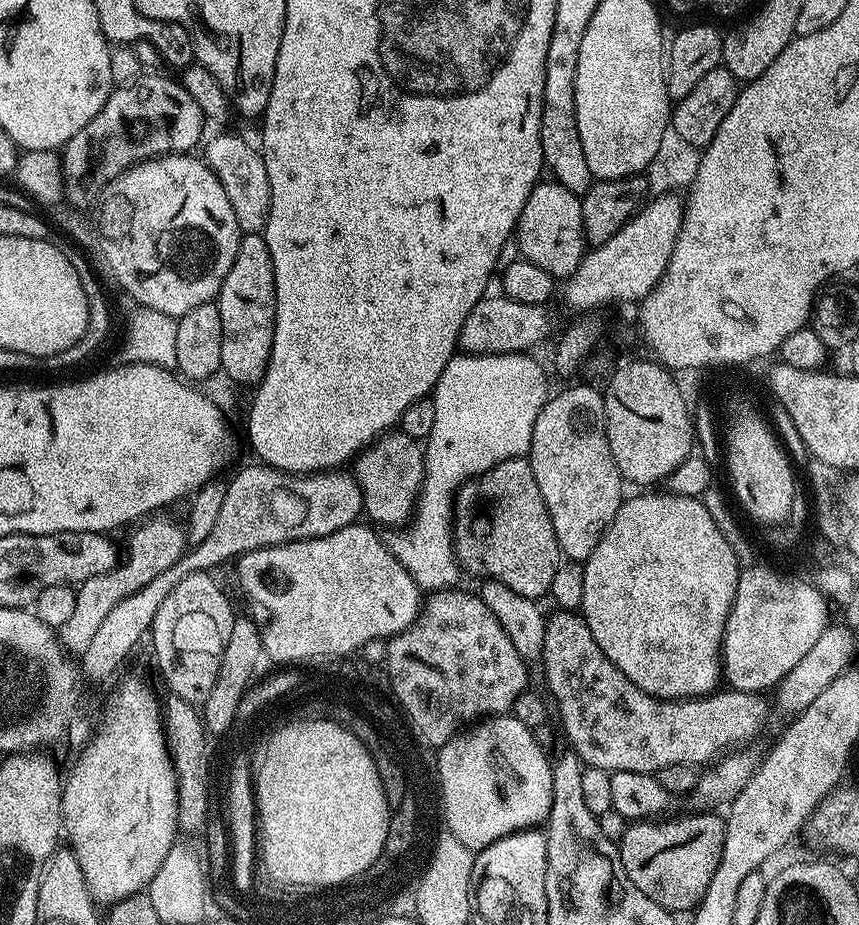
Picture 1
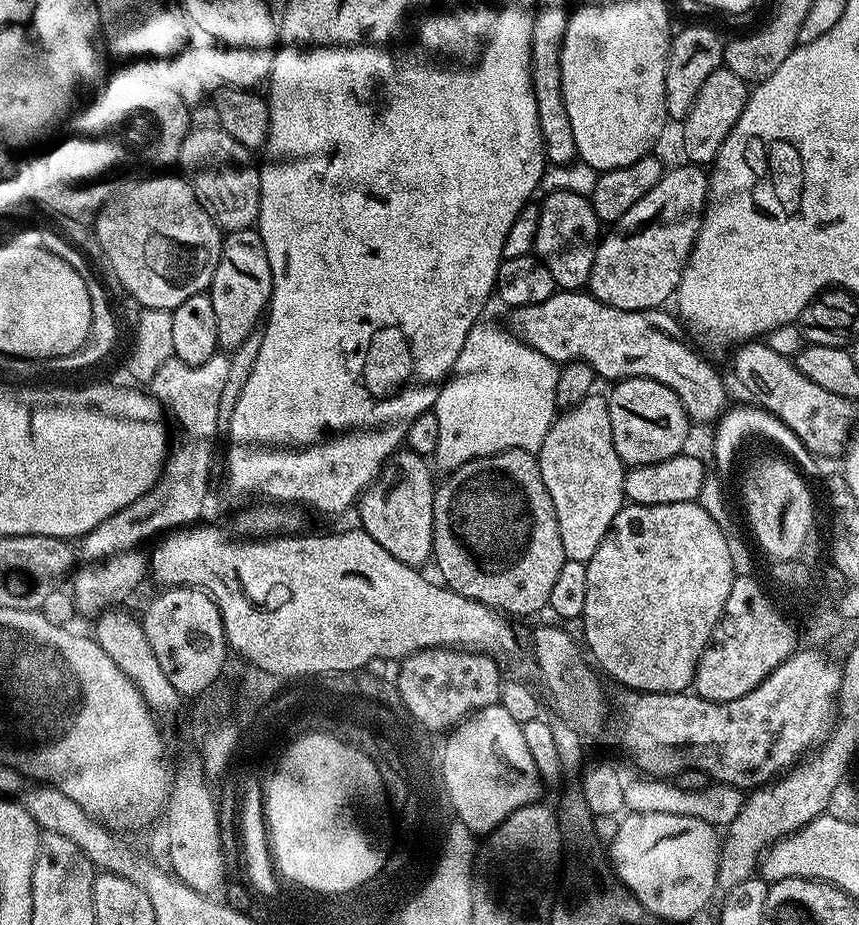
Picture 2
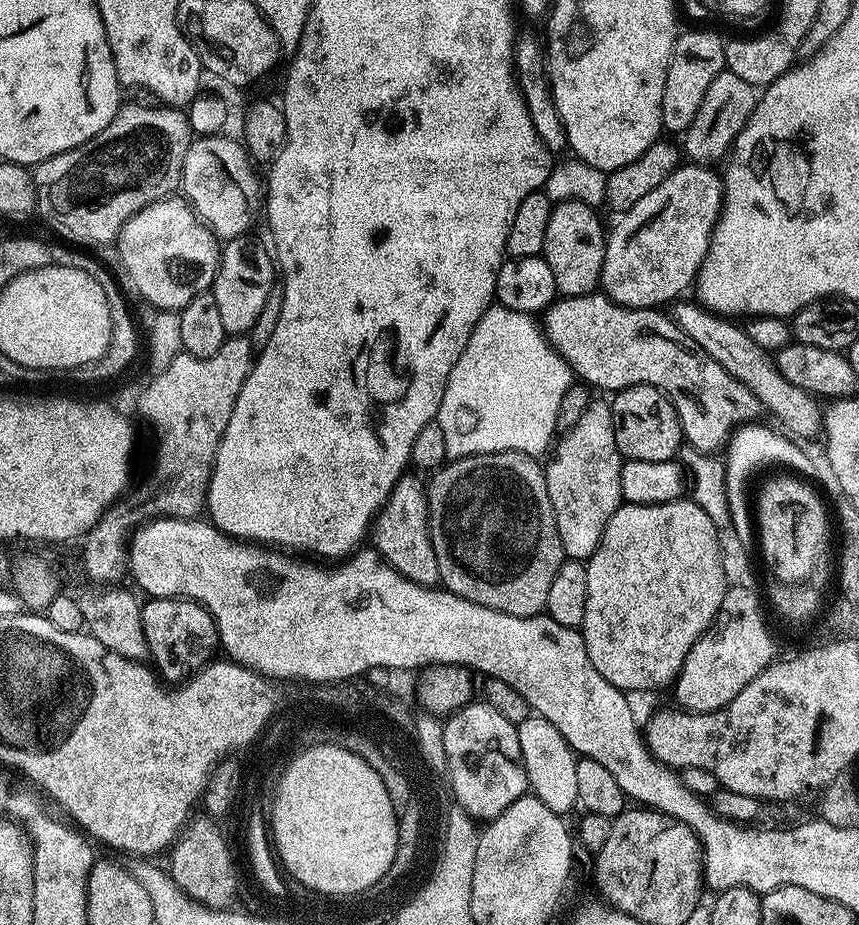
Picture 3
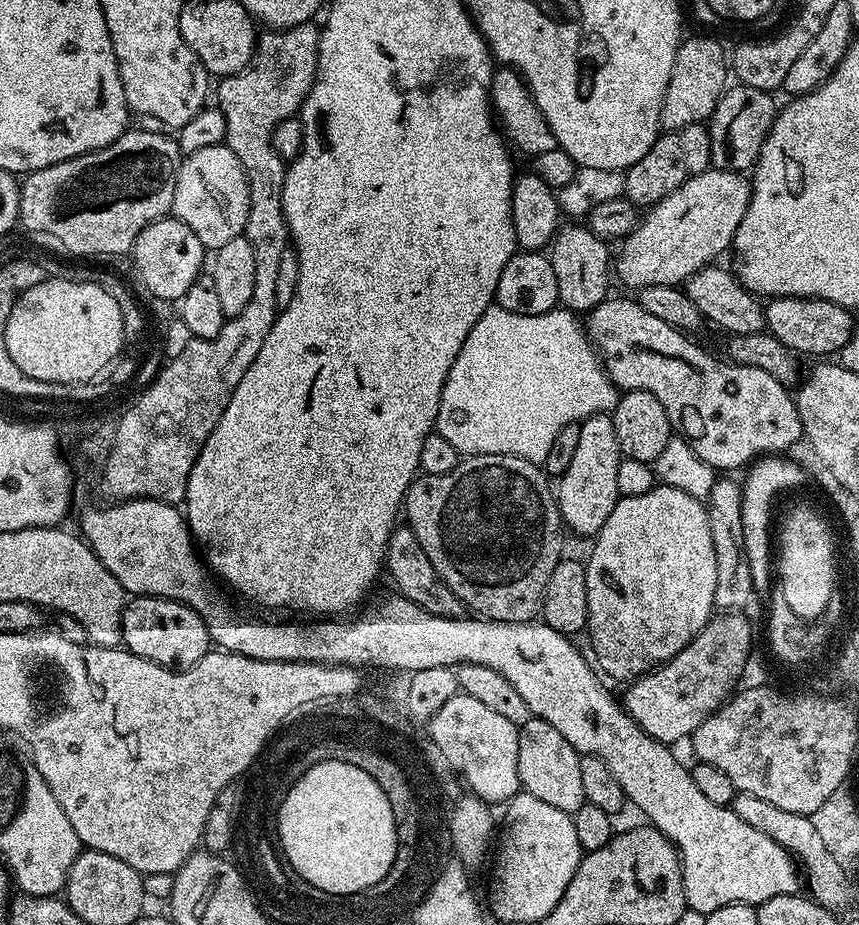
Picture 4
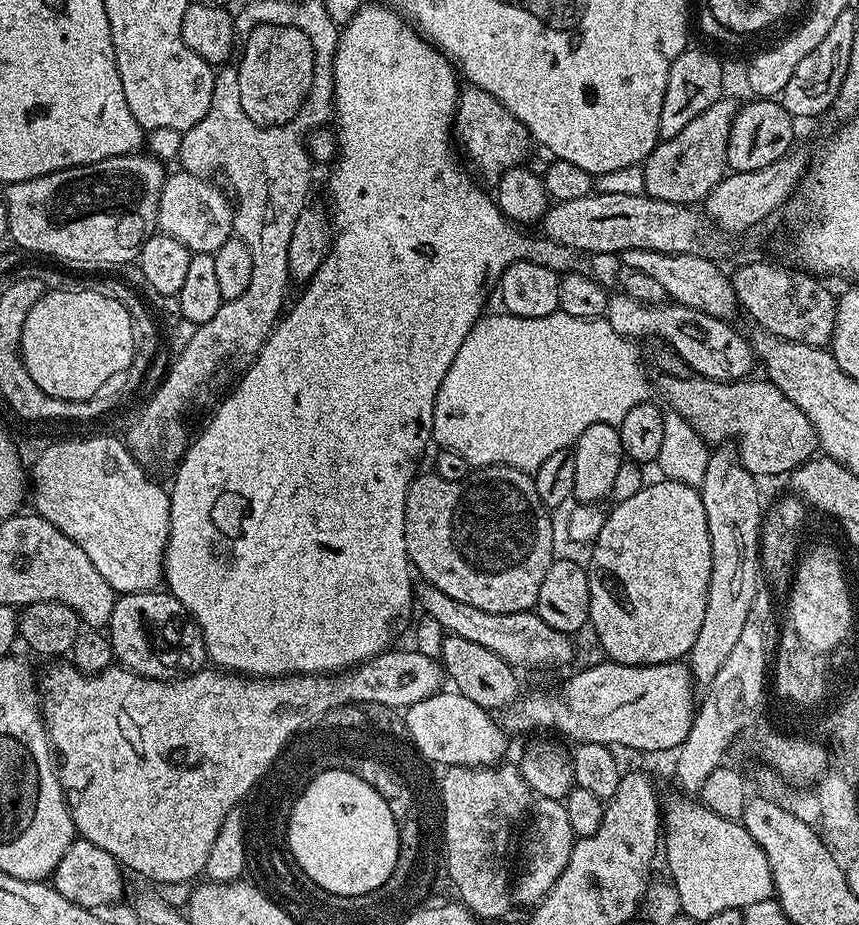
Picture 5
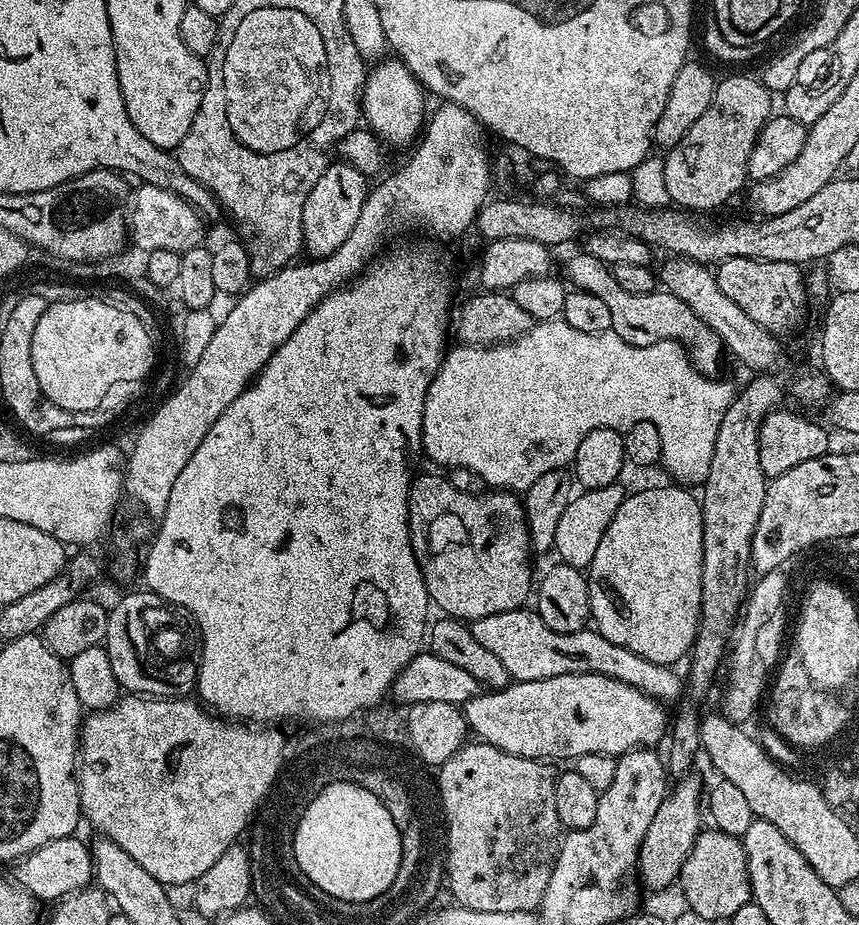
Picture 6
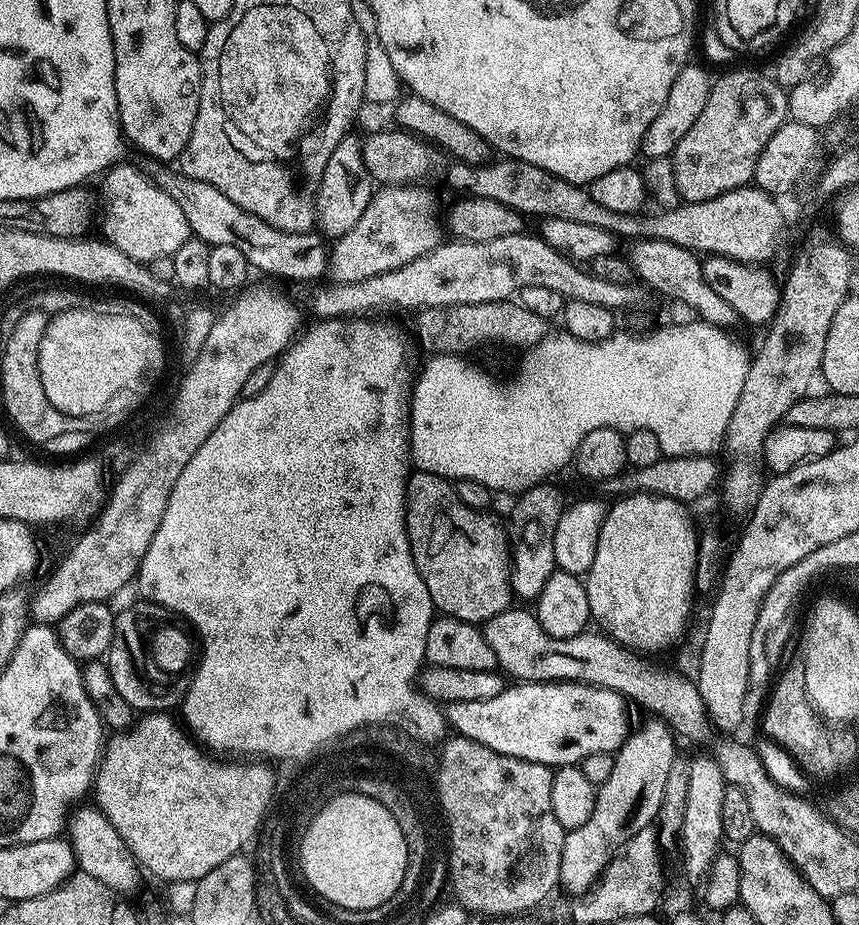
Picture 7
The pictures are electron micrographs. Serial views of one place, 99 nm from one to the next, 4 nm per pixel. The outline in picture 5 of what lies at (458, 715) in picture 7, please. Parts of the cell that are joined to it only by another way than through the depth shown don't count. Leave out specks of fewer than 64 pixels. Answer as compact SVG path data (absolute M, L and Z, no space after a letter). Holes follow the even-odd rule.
M607 658L601 661L601 664L592 664L589 668L574 673L553 692L536 692L533 696L525 695L517 700L503 713L502 727L505 733L544 732L547 728L553 728L554 731L569 736L576 744L598 742L617 749L633 748L636 752L671 753L679 749L686 734L690 734L690 726L698 707L698 688L687 663L616 664Z

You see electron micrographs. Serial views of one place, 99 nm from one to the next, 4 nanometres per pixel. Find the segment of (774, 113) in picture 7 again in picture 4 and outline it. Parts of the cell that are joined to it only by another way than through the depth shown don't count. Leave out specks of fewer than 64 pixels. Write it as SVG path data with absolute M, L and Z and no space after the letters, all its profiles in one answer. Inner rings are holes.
M704 124L679 128L673 132L665 131L657 136L654 146L634 162L624 172L623 199L629 200L637 209L647 210L657 204L666 194L678 190L690 178L708 171L710 158L710 134Z

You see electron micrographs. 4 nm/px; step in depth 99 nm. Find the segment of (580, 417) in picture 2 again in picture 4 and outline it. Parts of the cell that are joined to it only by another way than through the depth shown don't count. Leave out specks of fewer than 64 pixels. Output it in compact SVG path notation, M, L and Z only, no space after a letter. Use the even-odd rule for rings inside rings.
M611 415L590 416L580 424L574 458L571 459L570 466L566 466L566 470L558 477L554 488L556 505L560 507L560 519L567 531L569 528L580 536L592 538L602 530L606 518L610 518L610 510L614 510L617 500L621 497L618 490L618 466L621 459L618 434L614 434Z

